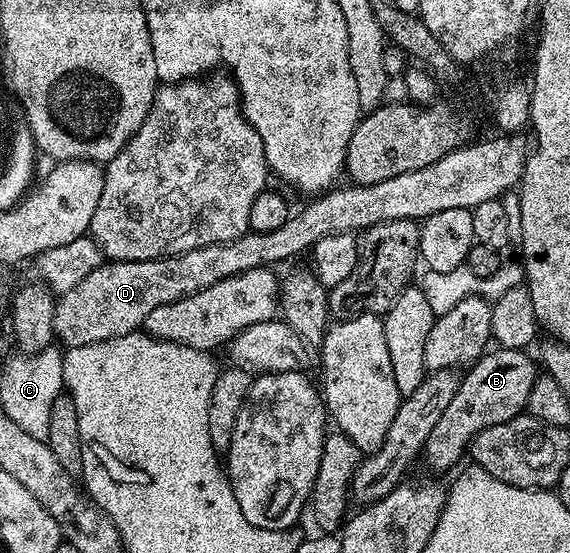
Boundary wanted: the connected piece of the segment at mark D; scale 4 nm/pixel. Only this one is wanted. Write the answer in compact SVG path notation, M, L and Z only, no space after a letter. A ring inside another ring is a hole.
M522 132L497 137L458 147L441 157L436 164L392 176L379 184L333 187L311 199L310 204L300 212L295 211L273 232L251 231L231 243L204 245L191 252L150 261L104 262L55 301L55 337L61 345L70 349L135 333L145 325L148 313L153 309L194 295L222 279L256 267L272 266L274 262L309 251L326 235L361 232L376 223L398 219L425 220L445 209L464 207L471 210L485 200L499 199L521 181L530 140Z

